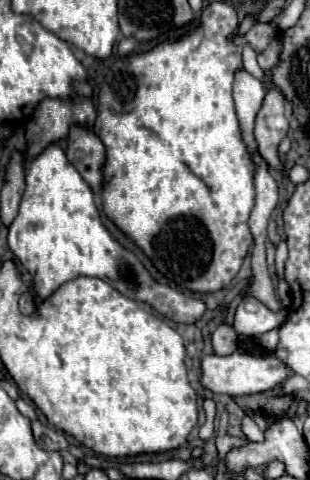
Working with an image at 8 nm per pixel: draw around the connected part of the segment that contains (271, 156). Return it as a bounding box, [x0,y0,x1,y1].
[254,89,288,171]

